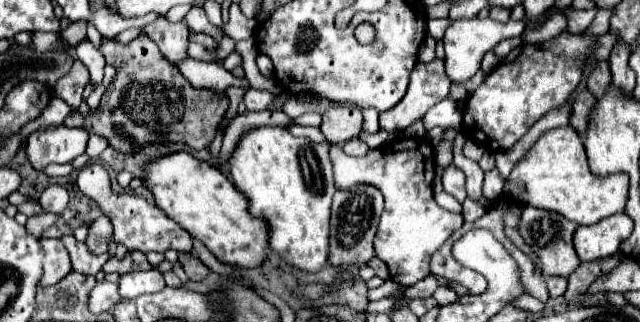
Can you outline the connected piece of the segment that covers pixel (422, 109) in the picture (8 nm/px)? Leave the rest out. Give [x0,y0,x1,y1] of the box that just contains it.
[380,59,452,133]

